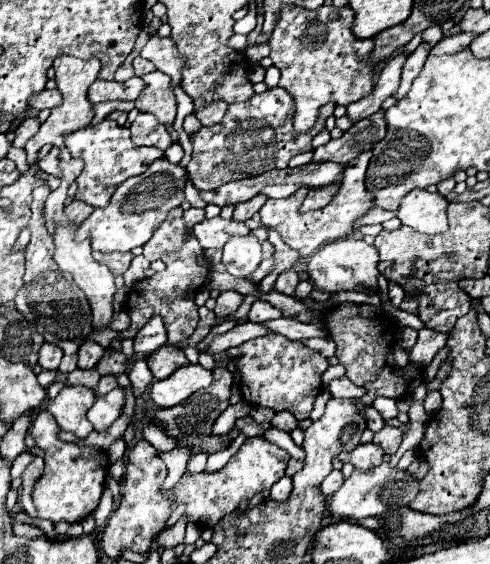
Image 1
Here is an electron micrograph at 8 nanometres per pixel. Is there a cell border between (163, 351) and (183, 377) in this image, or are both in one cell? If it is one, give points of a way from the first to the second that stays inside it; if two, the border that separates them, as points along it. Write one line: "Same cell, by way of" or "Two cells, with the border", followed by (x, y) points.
Two cells, with the border (155, 381), (168, 378), (178, 368), (189, 363)

